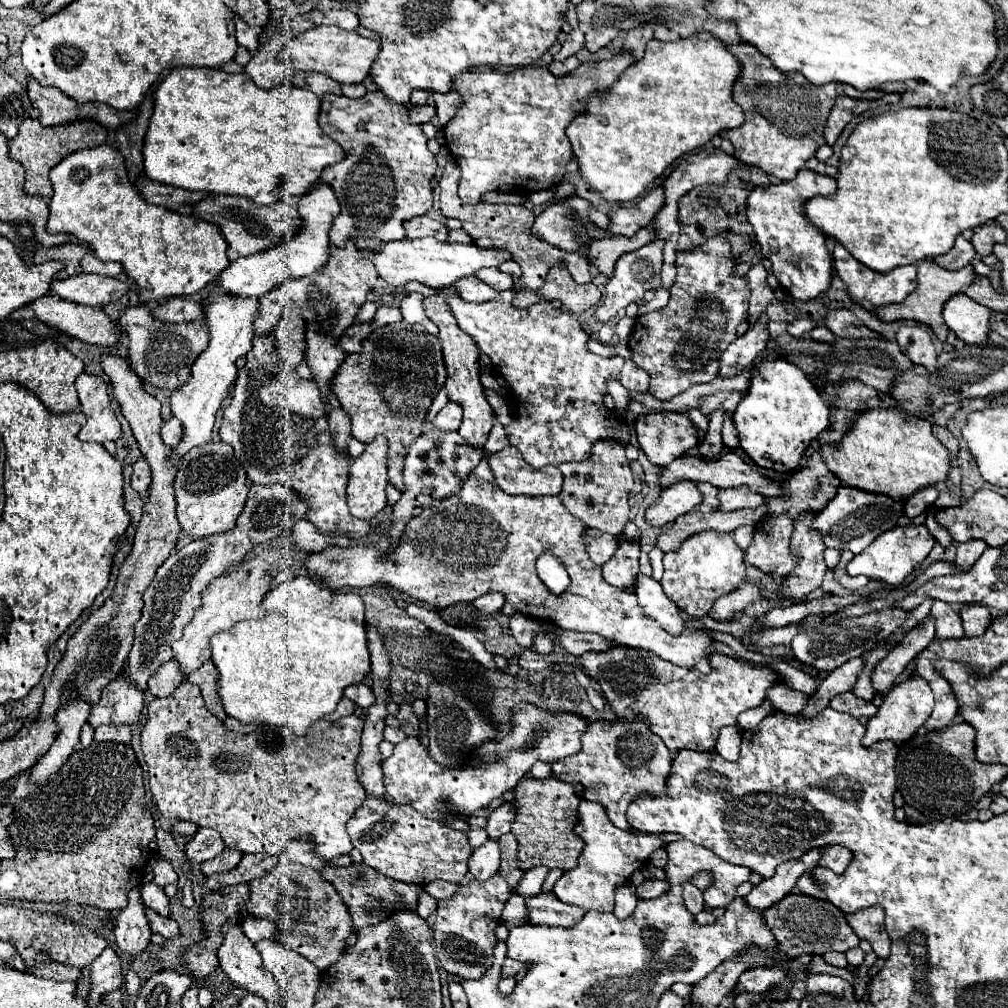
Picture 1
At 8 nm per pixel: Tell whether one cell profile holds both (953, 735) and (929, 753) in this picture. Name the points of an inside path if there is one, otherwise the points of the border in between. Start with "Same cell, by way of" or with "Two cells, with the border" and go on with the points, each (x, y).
Same cell, by way of (945, 746)

